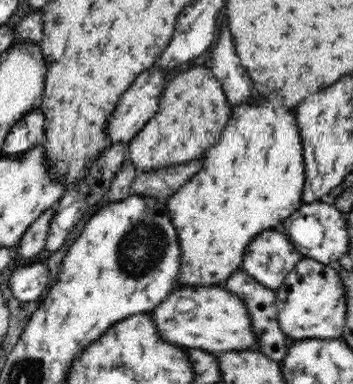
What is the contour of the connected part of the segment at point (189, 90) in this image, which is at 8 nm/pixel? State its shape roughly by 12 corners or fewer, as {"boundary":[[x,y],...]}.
{"boundary":[[209,68],[167,84],[128,142],[139,173],[197,160],[231,106]]}

